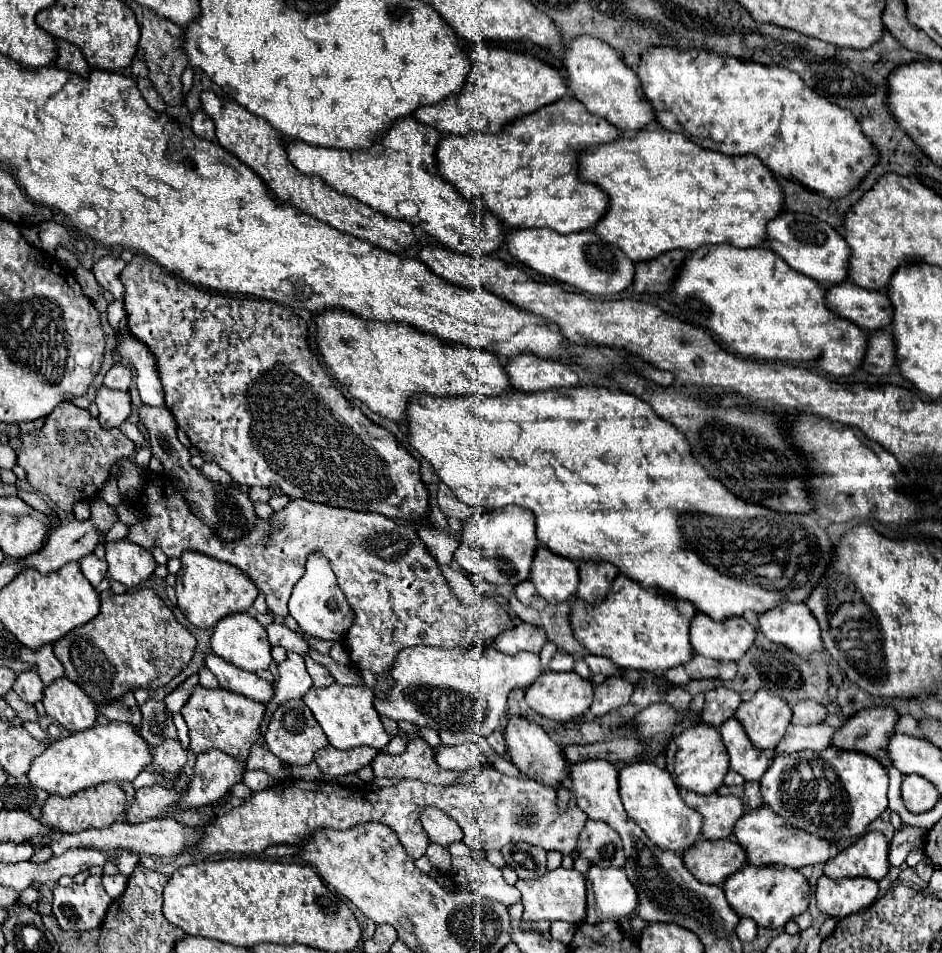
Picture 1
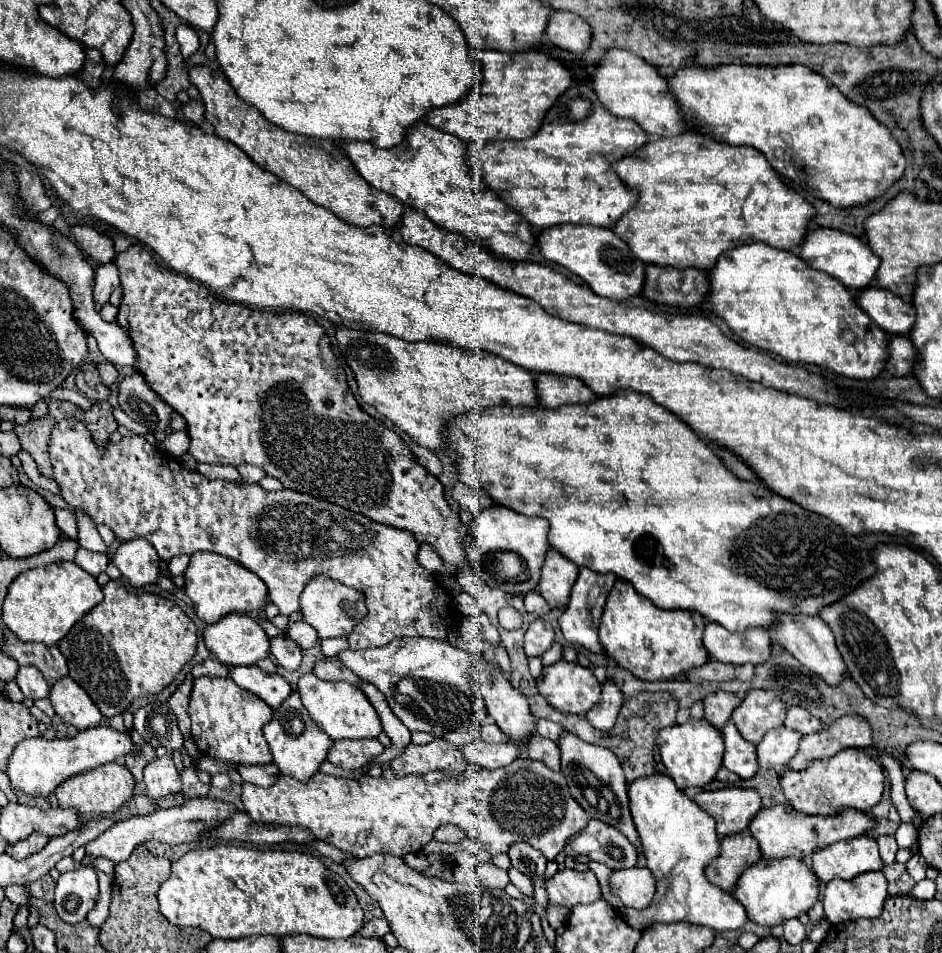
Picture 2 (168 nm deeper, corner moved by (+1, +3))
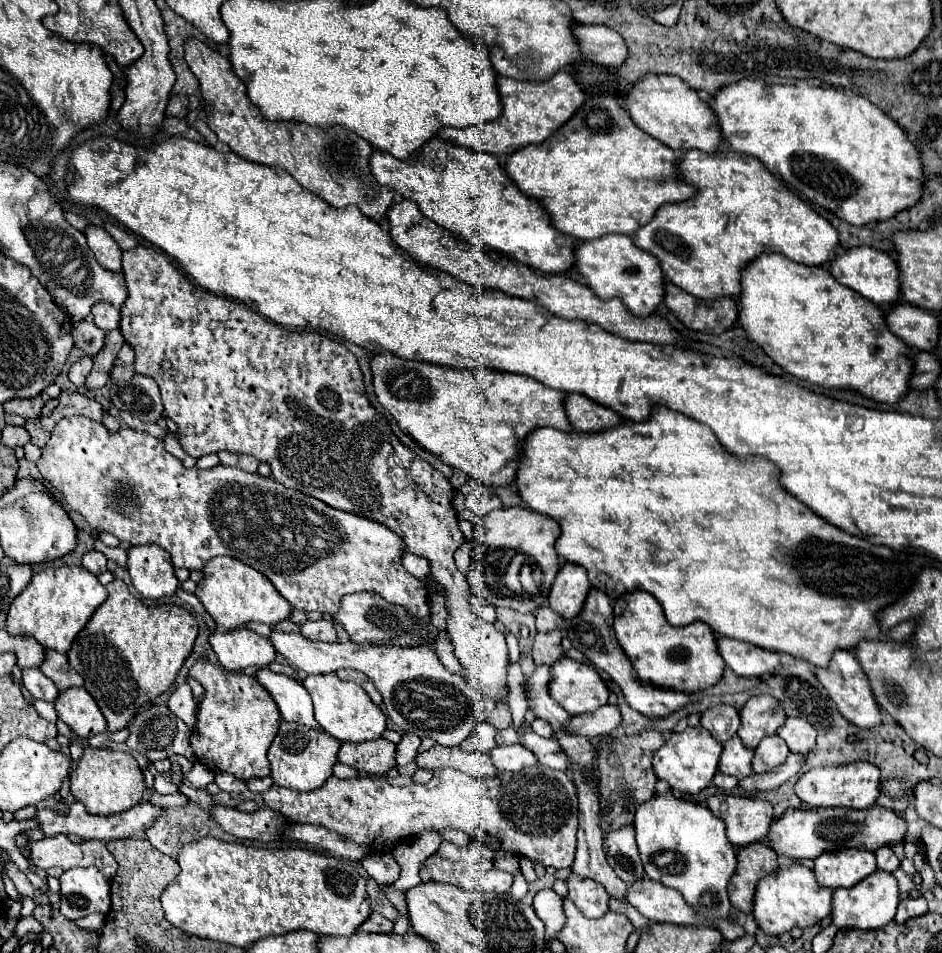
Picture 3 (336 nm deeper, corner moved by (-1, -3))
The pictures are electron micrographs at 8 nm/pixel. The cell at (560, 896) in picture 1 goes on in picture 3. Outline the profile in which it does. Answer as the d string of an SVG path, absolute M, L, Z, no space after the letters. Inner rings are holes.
M571 874L567 878L567 888L567 900L571 900L587 918L599 918L607 912L609 894L603 884L591 878Z

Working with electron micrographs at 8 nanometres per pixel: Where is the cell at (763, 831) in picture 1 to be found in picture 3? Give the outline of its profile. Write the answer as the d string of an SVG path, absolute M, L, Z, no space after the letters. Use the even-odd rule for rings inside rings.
M873 806L869 810L853 810L853 808L817 808L817 810L787 810L783 816L773 820L769 828L769 846L777 852L777 856L787 858L817 858L823 852L835 852L843 848L861 848L861 850L877 850L881 846L903 840L905 822L899 814L889 808Z

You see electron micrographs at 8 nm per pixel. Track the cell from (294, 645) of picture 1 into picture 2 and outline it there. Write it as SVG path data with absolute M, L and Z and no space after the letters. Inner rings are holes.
M291 622L289 626L287 626L287 632L285 632L291 640L295 640L301 648L311 648L311 646L315 646L315 642L319 640L319 636L317 636L317 632L313 630L313 626L309 626L307 622Z

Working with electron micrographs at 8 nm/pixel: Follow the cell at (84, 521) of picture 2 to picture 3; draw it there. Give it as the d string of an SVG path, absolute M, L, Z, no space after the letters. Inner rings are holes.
M131 546L127 550L127 572L135 590L143 598L171 596L179 582L173 572L171 558L159 546Z

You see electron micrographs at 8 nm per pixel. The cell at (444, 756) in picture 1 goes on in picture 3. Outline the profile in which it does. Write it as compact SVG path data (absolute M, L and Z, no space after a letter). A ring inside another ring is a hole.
M521 744L513 746L497 746L491 750L491 762L499 772L517 772L525 766L535 766L535 754L523 748Z

